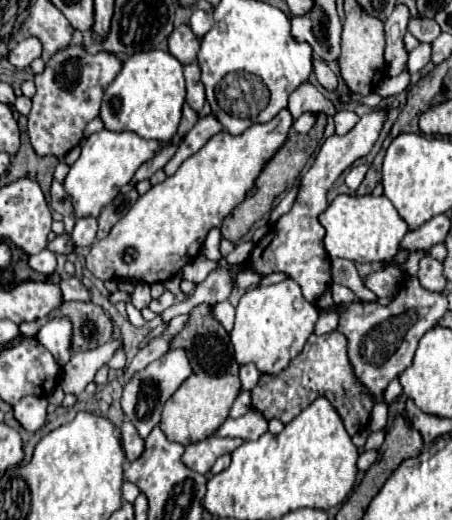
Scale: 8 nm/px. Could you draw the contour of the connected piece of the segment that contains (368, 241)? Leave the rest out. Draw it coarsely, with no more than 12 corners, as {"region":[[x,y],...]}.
{"region":[[339,194],[319,216],[325,250],[393,262],[409,232],[385,196]]}

